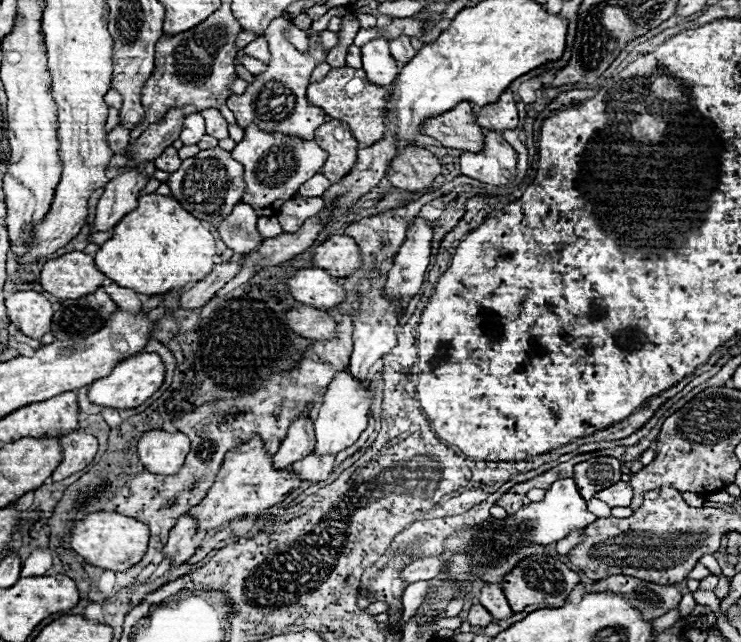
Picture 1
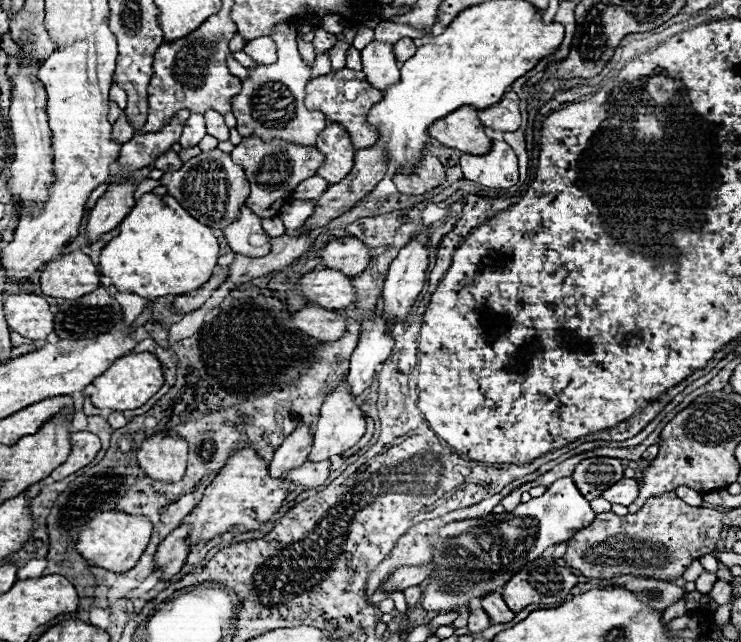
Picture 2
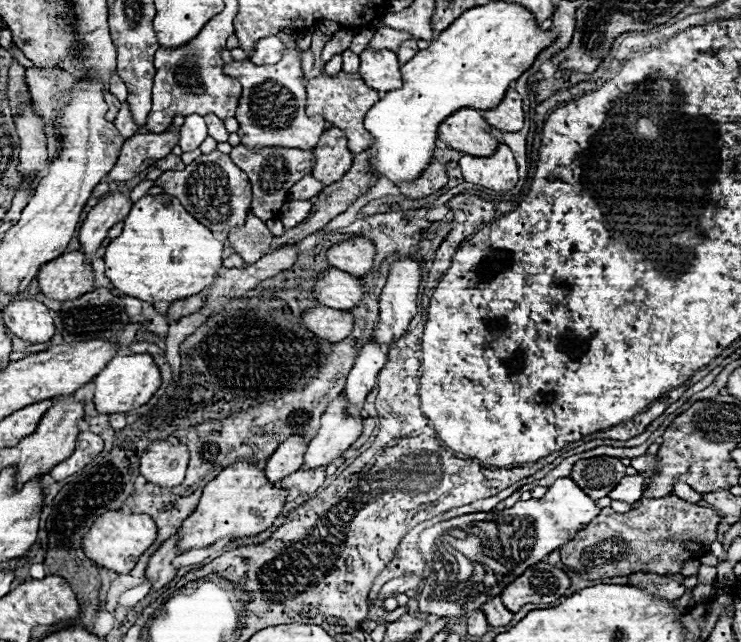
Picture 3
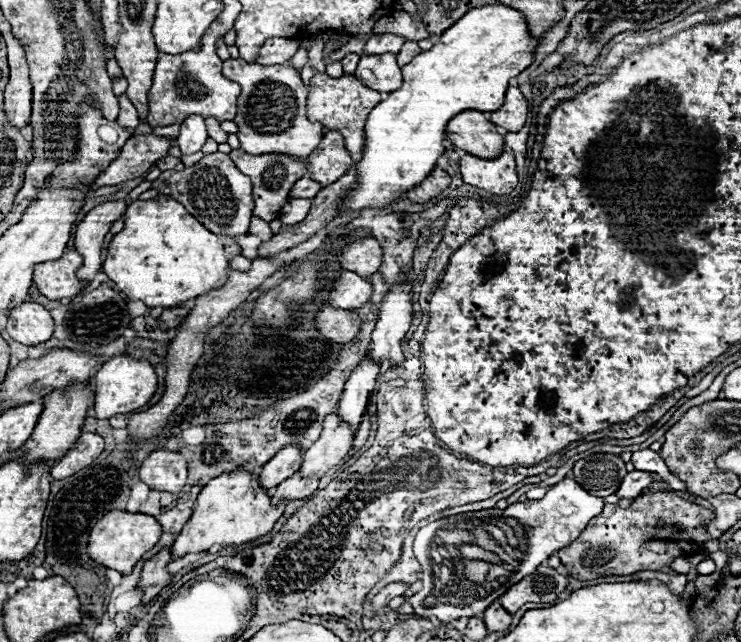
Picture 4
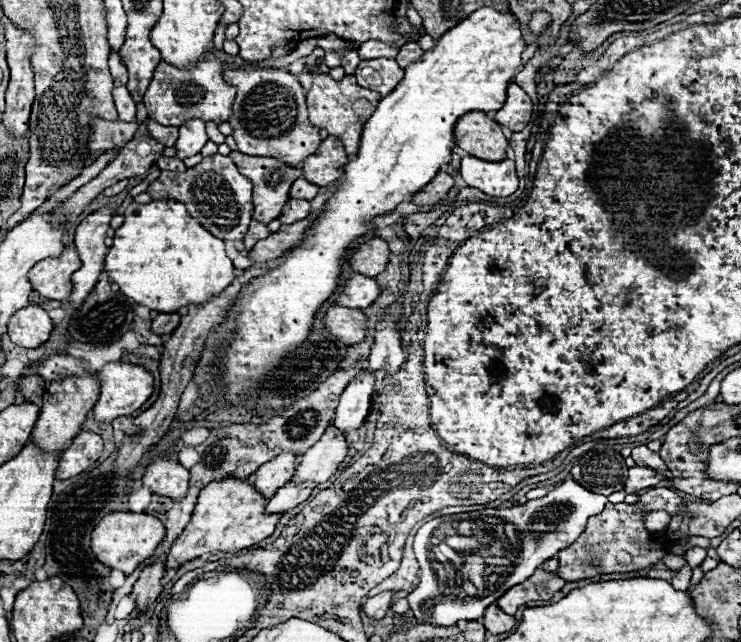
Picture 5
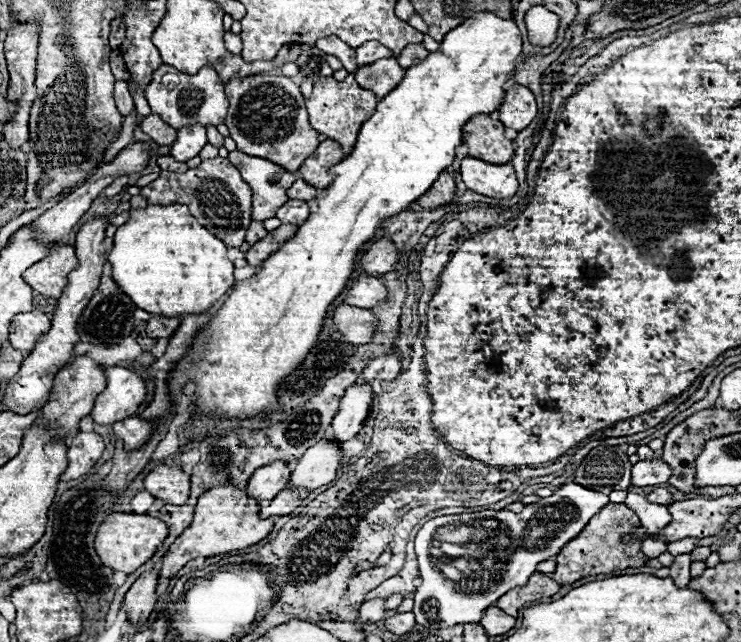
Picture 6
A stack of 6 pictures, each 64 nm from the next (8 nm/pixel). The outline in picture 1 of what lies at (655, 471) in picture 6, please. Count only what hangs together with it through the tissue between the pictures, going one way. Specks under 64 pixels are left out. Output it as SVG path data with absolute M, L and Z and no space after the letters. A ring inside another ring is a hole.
M620 480L620 484L614 484L612 488L606 488L604 492L598 492L596 498L598 500L604 500L610 508L616 508L616 506L630 506L630 500L632 500L634 492L630 488L628 482Z

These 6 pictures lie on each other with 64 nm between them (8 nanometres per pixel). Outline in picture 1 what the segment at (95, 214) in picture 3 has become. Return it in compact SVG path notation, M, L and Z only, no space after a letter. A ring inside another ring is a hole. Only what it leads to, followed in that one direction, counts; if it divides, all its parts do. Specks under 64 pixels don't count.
M134 170L112 178L104 188L102 198L98 200L92 232L112 230L128 212L132 212L138 204L140 190L146 186L146 182L148 178Z

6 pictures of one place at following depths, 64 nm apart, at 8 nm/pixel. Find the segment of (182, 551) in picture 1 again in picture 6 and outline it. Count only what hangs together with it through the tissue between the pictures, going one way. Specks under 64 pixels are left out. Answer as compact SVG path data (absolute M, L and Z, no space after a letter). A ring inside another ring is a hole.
M158 568L142 574L126 592L122 610L126 612L126 620L134 626L148 620L154 602L156 602L156 584L158 584Z

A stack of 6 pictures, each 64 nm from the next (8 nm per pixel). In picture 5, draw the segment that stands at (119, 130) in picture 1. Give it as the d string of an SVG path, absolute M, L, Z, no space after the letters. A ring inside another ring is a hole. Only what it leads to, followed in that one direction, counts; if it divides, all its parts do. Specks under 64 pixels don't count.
M126 86L114 88L114 102L116 102L118 116L122 122L134 122L136 120L136 102L130 98Z

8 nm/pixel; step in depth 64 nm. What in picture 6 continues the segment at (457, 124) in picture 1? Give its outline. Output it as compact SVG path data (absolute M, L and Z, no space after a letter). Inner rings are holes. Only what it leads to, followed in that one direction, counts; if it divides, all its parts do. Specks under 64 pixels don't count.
M480 114L468 120L468 124L462 130L462 142L470 148L470 156L488 160L490 164L506 164L514 156L514 142L504 136L504 124L500 124L500 120L492 120L486 114Z

